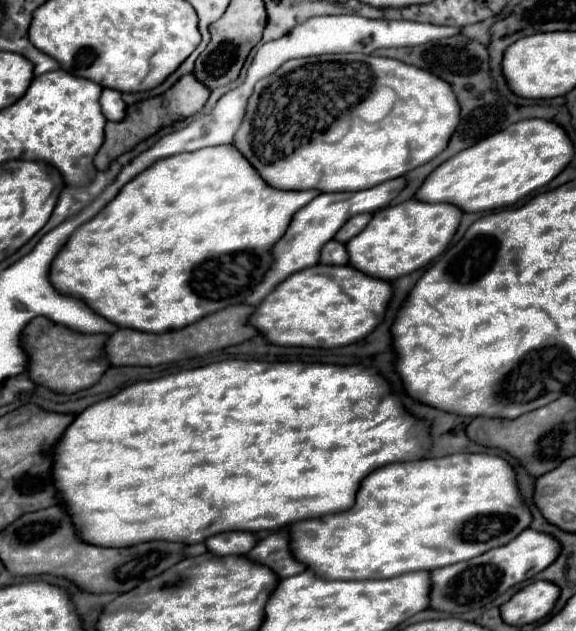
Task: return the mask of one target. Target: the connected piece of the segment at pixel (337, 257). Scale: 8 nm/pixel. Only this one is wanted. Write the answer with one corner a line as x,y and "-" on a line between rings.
333,239
333,241
329,241
329,243
323,247
323,251
321,251
321,261
319,261
319,263
323,263
323,265
347,265
347,261
349,261
349,257
347,257
345,245

